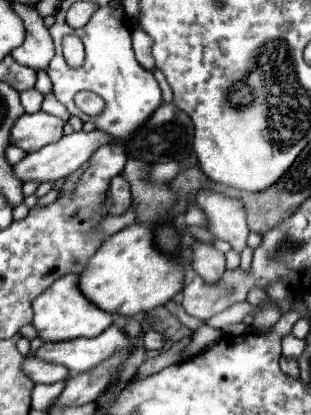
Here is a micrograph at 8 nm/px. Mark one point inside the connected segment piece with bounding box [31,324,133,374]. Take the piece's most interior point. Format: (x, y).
(81, 355)

